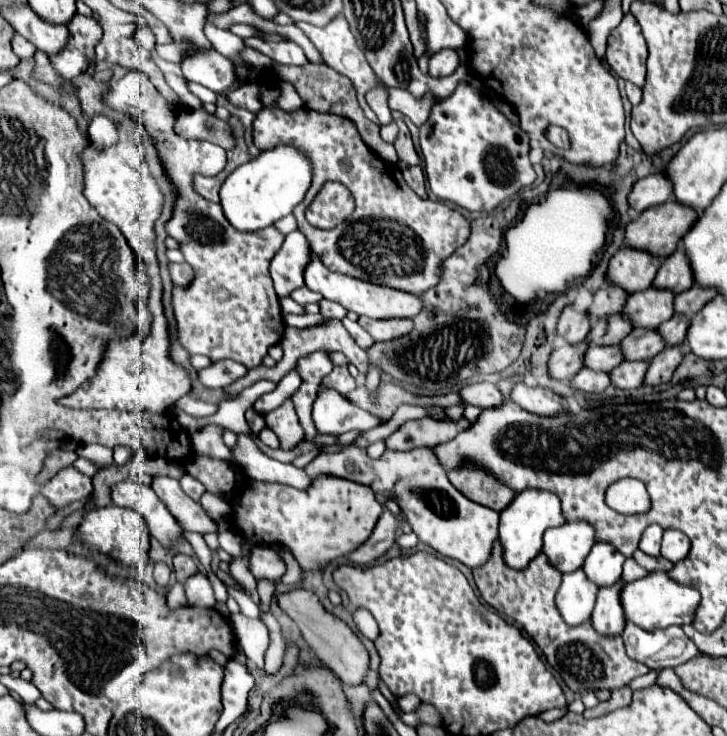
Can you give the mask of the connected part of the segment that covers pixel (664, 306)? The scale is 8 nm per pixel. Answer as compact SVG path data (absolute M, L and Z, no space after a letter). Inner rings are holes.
M644 289L632 293L624 307L624 313L632 317L634 327L656 329L660 323L674 315L674 295L670 289Z

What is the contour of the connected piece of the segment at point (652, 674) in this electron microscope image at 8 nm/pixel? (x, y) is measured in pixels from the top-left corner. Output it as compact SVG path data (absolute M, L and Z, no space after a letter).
M650 671L646 675L634 679L628 686L632 689L633 692L647 688L655 683L657 674L657 671Z

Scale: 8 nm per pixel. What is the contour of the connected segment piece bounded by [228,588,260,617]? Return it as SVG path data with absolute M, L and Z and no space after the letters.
M230 588L228 593L236 600L236 603L238 603L240 607L240 611L242 611L246 617L258 617L258 615L260 615L258 605L256 605L246 593L242 593L242 591L233 588Z

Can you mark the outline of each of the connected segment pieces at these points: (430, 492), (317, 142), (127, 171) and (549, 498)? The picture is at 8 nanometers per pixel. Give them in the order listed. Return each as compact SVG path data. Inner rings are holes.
M344 447L338 453L320 453L306 467L306 475L312 481L314 481L314 477L326 475L326 473L330 473L332 477L346 477L348 481L368 485L370 489L374 489L374 493L384 495L384 497L378 497L380 505L384 505L388 499L394 499L398 503L398 507L402 509L404 519L410 523L412 531L418 535L418 539L422 543L426 543L428 547L432 547L436 553L450 557L450 559L456 559L468 567L478 567L478 565L484 565L488 561L490 551L492 551L492 543L498 537L498 513L484 507L484 505L478 505L478 503L466 499L456 487L452 487L452 483L446 477L446 471L442 469L442 465L438 465L438 457L434 457L434 449L430 449L430 447L418 447L412 451L386 449L380 459L370 459L362 447Z
M266 107L256 113L254 143L262 151L274 145L294 145L310 157L314 181L304 201L294 209L294 215L312 251L330 271L422 295L426 289L438 285L446 257L470 237L470 221L460 211L438 201L420 199L406 185L400 167L376 157L360 139L356 125L346 117L310 109L284 113ZM326 181L340 181L350 193L360 193L354 215L328 231L312 227L304 217L306 207L316 197L316 187L322 187Z
M88 141L86 149L80 153L84 163L84 193L90 199L90 205L106 219L114 221L118 229L128 239L130 247L138 255L142 267L150 273L152 279L160 279L160 267L156 259L156 233L154 223L162 213L164 195L150 173L144 159L136 159L132 151L132 143L118 141L108 149L98 149L92 141Z
M526 489L514 497L514 501L500 511L500 543L504 547L504 561L512 569L524 569L540 551L542 535L548 527L558 527L566 519L560 509L560 499L556 493L544 489Z

